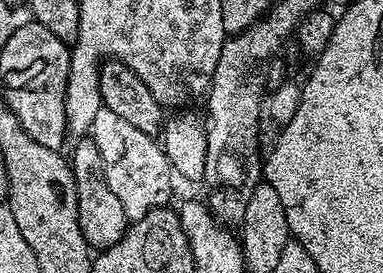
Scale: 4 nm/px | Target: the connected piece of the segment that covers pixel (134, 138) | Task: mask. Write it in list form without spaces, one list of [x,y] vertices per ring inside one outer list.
[[[101,106],[96,117],[92,117],[88,138],[96,141],[96,149],[100,149],[100,161],[104,163],[104,177],[108,181],[108,189],[112,189],[112,193],[116,193],[117,199],[120,200],[120,205],[124,205],[127,220],[142,219],[152,209],[165,207],[171,202],[169,199],[172,170],[163,145],[155,136],[140,133],[140,129],[134,128],[128,121],[123,121],[118,114],[112,113],[112,109]]]

